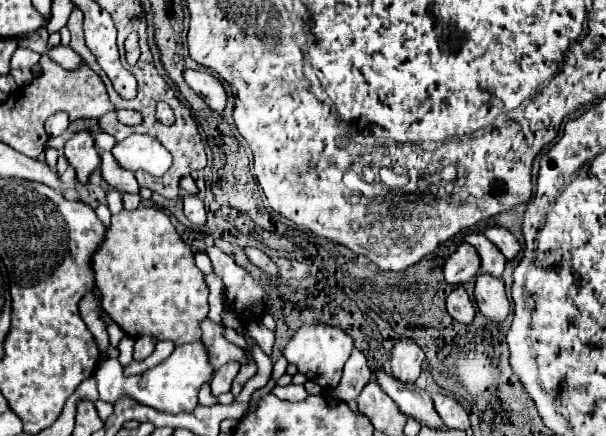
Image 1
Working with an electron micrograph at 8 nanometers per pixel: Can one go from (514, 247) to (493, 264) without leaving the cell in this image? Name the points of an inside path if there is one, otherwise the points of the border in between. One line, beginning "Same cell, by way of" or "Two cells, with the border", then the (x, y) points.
Two cells, with the border (484, 233), (486, 238), (492, 244), (495, 244), (495, 247), (498, 247), (498, 250), (502, 252), (507, 261)

